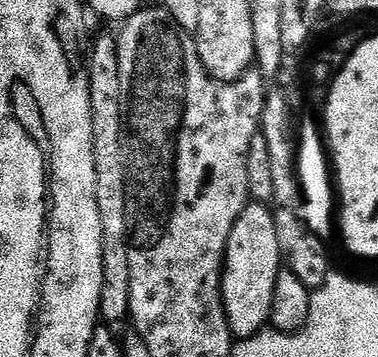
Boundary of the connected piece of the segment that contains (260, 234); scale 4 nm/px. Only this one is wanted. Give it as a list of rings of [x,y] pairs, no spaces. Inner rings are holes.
[[[255,202],[243,210],[231,231],[223,271],[222,296],[230,330],[238,341],[259,334],[272,319],[276,284],[283,270],[278,232],[274,213]]]

